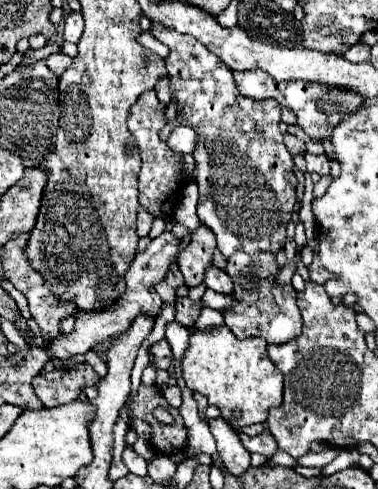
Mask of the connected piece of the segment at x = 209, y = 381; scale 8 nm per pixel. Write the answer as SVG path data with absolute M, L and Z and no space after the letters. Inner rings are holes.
M225 324L193 330L189 336L189 348L181 358L185 384L195 392L205 394L209 404L217 406L221 416L237 430L265 422L269 408L281 406L283 402L283 376L267 358L265 346L267 342L263 338L239 340Z

